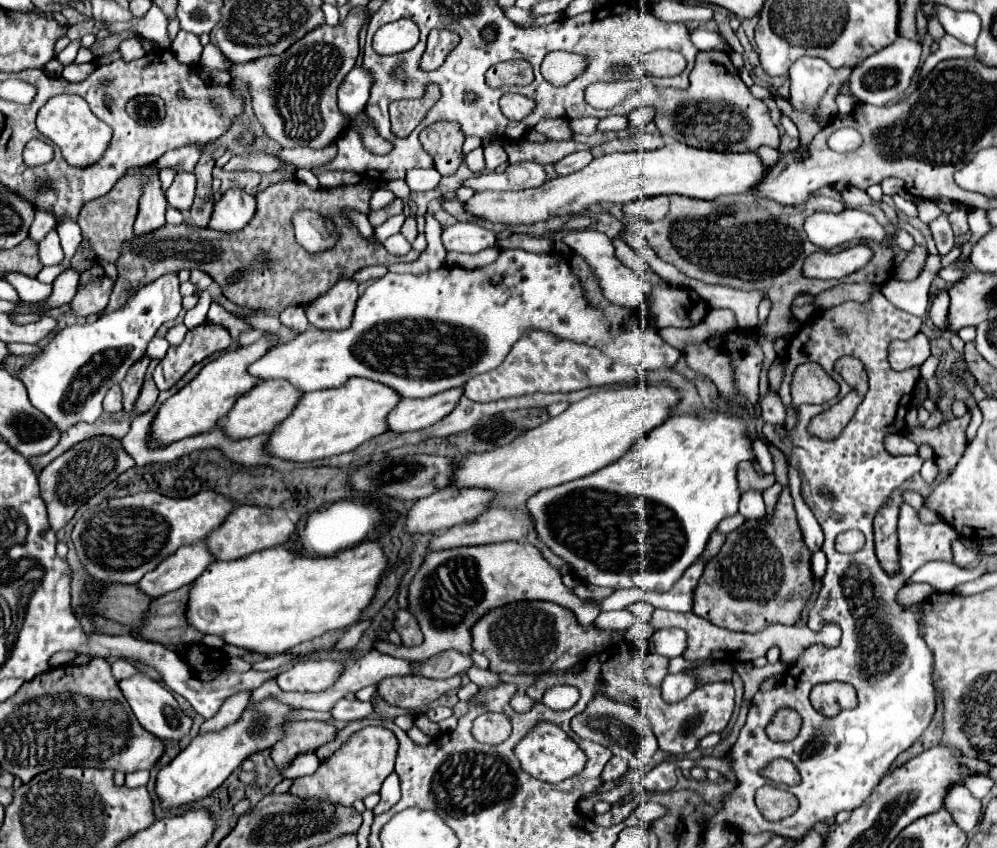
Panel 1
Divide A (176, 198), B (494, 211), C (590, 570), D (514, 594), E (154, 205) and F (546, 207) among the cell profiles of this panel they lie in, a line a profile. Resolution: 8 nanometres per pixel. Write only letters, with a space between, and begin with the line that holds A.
A
B F
C
D
E

